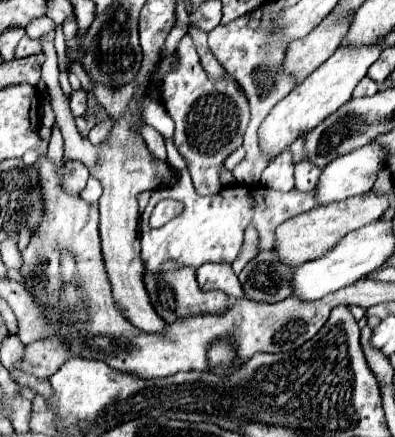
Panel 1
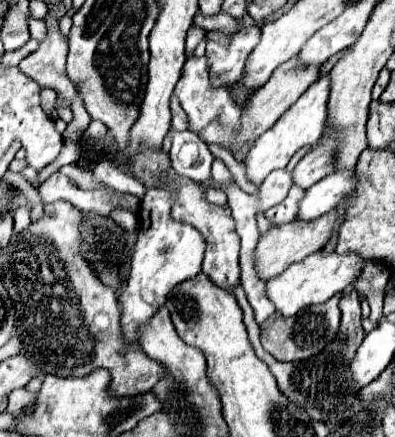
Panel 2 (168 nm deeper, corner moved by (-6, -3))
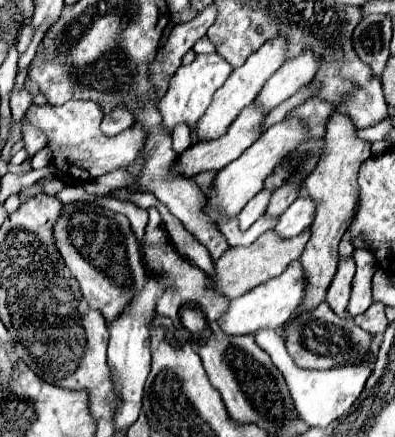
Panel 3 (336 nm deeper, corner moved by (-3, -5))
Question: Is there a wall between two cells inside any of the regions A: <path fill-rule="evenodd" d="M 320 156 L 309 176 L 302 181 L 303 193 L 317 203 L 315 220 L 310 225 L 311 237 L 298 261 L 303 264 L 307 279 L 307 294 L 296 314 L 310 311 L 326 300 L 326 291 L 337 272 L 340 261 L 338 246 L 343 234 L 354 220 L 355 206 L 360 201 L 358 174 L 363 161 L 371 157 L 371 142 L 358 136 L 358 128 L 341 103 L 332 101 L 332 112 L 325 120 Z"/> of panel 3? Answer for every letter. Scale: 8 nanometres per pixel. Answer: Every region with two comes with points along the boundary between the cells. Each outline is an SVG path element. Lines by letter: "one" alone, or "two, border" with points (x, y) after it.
A: one

